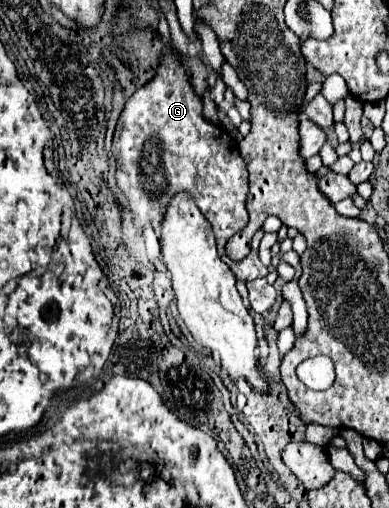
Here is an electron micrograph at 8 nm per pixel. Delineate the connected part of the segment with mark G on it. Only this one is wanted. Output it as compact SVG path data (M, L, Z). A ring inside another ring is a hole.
M172 53L164 55L156 77L126 101L114 131L112 153L118 163L118 187L126 195L134 223L140 231L144 227L158 231L164 209L174 193L188 191L196 199L200 211L206 217L212 217L220 257L230 271L246 283L268 275L268 269L258 259L258 245L264 237L262 229L256 231L250 253L242 261L232 261L224 251L226 241L248 223L246 163L238 153L238 143L228 135L228 131L208 123L202 117L202 101L198 95L194 95L184 67Z

